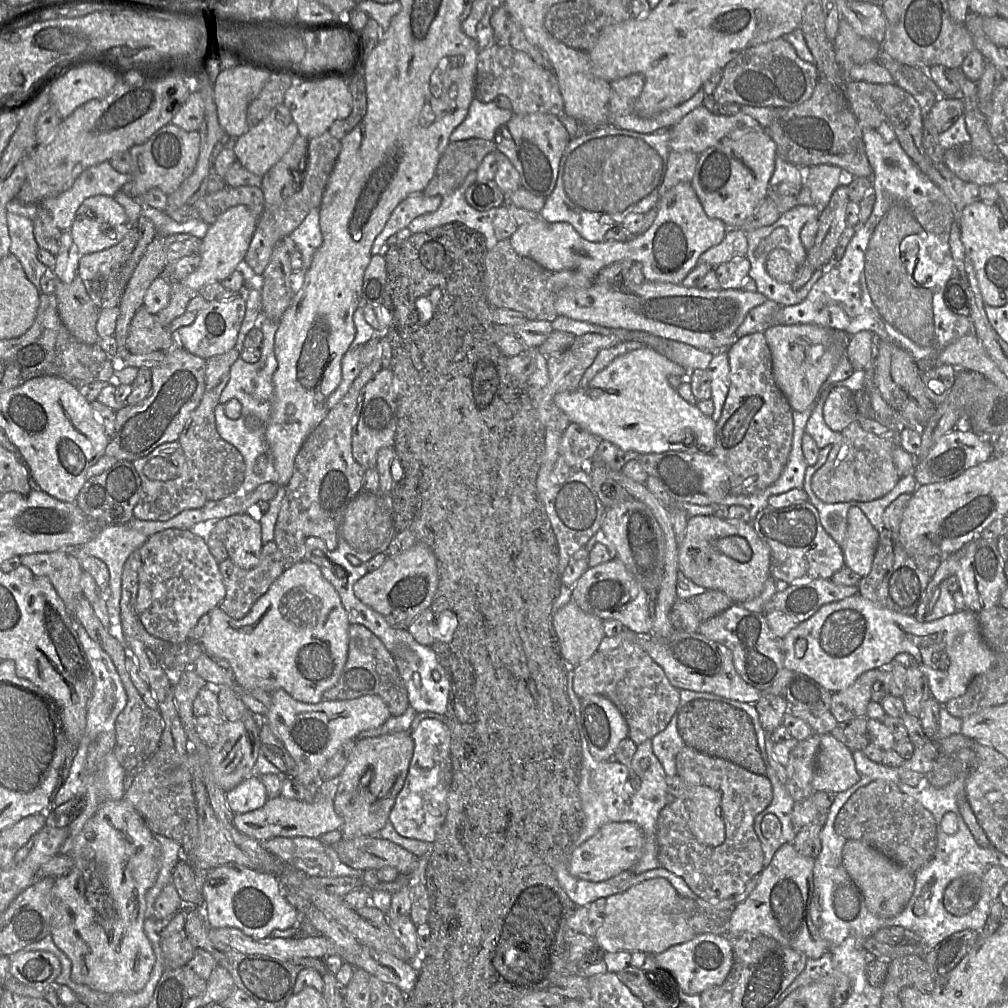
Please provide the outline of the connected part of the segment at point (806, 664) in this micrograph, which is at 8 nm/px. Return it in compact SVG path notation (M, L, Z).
M858 593L823 605L814 615L789 631L782 638L784 667L811 677L829 692L835 693L848 688L866 671L887 668L897 654L906 652L927 677L931 696L940 705L945 705L963 695L971 680L988 671L995 663L993 651L981 636L977 613L965 609L931 622L919 622L914 616L876 605Z

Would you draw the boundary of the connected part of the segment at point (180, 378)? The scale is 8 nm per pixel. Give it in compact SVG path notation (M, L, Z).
M179 344L166 350L162 362L150 369L152 388L148 397L139 404L125 405L116 411L114 430L108 437L104 455L132 462L164 443L178 441L186 421L203 397L205 368L205 359L189 353Z

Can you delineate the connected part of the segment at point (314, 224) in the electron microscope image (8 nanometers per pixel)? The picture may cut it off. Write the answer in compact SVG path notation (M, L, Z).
M319 208L312 209L296 230L289 235L302 255L304 272L311 266L313 256L323 242L319 219Z

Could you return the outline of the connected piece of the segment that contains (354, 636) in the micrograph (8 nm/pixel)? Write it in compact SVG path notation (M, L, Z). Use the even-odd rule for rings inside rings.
M350 624L347 660L336 684L323 693L323 700L351 700L365 695L379 696L387 705L391 716L400 716L409 707L407 690L395 657L368 628L361 624Z

